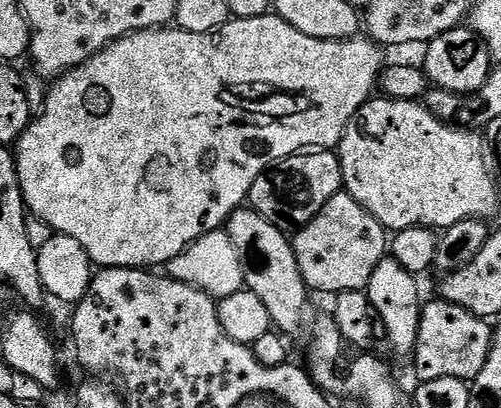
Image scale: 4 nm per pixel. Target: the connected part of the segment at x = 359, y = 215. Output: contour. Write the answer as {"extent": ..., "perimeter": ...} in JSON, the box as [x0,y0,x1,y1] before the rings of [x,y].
{"extent":[292,192,388,295],"perimeter":[[[345,192],[332,196],[321,212],[295,234],[298,235],[293,235],[292,241],[296,264],[300,264],[300,276],[304,276],[307,287],[315,295],[365,291],[376,265],[388,252],[386,228]]]}

